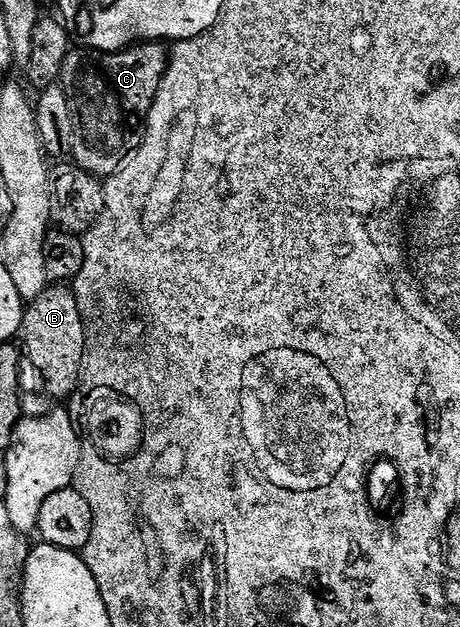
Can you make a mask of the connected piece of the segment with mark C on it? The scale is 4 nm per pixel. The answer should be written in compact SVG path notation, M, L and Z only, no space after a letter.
M141 41L123 51L89 54L89 59L76 63L65 73L63 82L74 112L74 123L78 135L84 138L84 147L73 146L71 158L75 166L89 171L97 177L107 177L115 173L120 164L128 158L132 143L132 127L135 123L143 124L148 118L152 101L156 98L160 82L164 79L164 71L168 67L169 52L164 51L165 44L160 41Z

